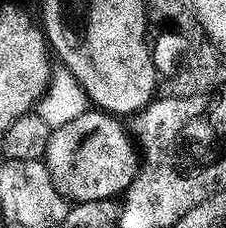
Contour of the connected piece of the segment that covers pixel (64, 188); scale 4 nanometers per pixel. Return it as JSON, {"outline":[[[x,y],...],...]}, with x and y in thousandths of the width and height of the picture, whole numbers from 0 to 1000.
{"outline":[[[385,474],[372,509],[336,509],[336,526],[319,526],[305,544],[235,557],[195,706],[279,868],[354,890],[438,886],[465,868],[518,873],[527,860],[553,855],[558,829],[619,759],[619,706],[611,711],[615,662],[566,583],[562,557],[553,570],[522,535],[535,531],[509,504],[473,500],[465,482]]]}

